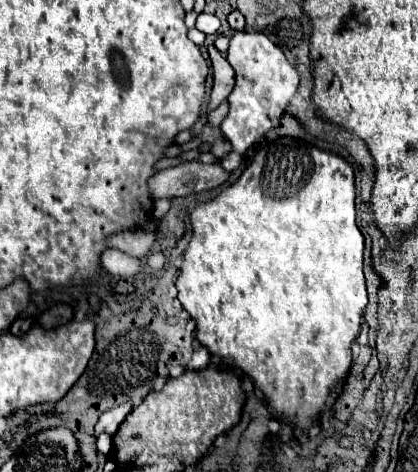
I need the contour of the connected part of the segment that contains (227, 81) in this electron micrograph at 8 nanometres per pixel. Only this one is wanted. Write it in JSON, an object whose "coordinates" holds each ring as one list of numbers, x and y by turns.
{"coordinates":[[215,45,209,47,209,57,211,57,211,65,213,65,213,87,211,87,209,109,217,109,233,90,235,73,233,73,229,61,215,49]]}

